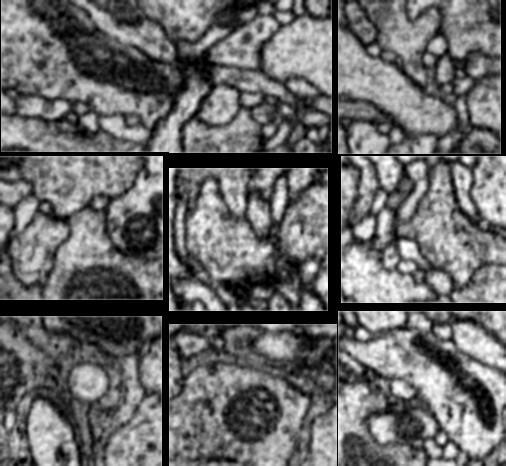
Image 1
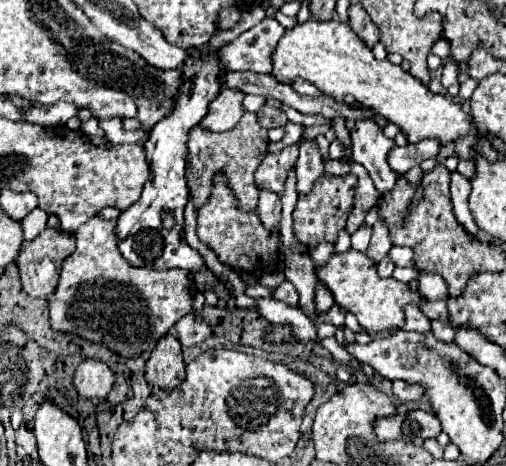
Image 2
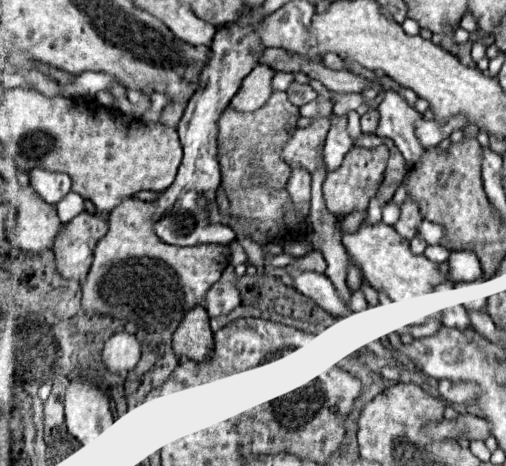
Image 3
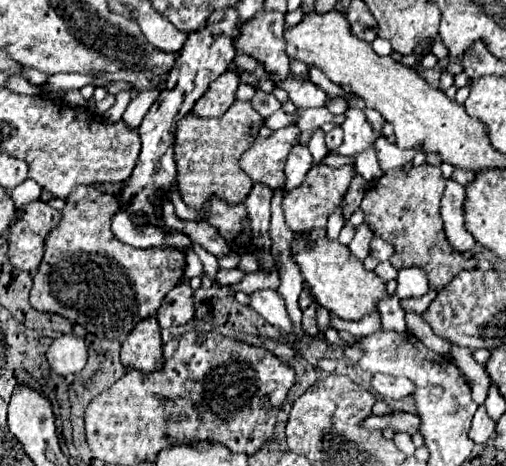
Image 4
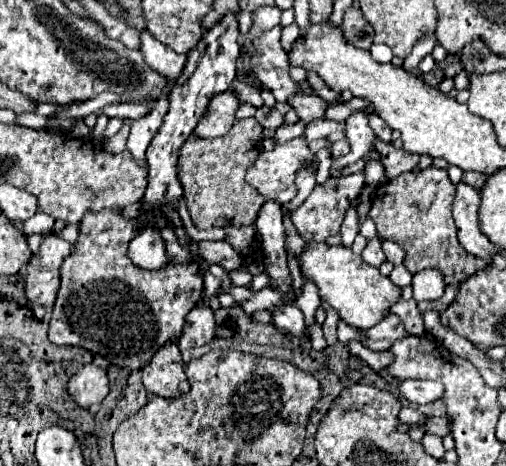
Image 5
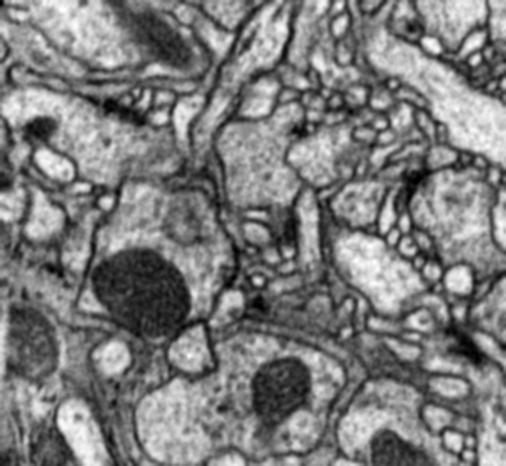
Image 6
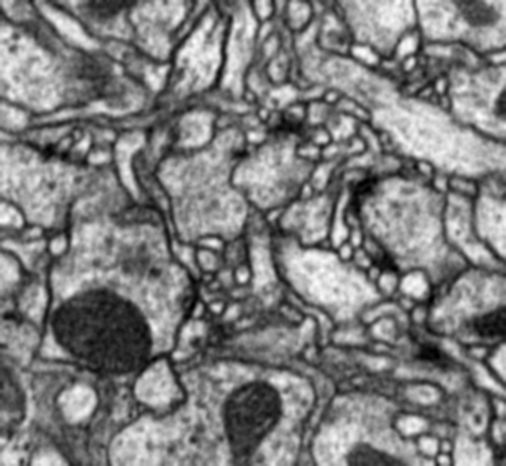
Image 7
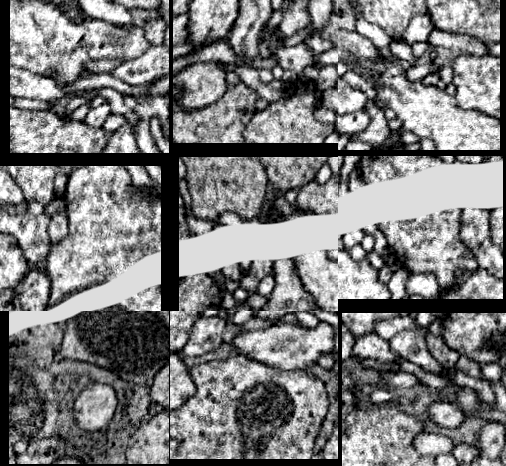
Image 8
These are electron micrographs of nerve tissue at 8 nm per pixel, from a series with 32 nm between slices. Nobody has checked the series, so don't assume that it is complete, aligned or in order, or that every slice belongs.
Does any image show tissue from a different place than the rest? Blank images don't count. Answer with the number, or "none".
none

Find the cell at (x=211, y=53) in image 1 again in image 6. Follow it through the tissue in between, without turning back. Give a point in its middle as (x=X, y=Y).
(x=322, y=52)

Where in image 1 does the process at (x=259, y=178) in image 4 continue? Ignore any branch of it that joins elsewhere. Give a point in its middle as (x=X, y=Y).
(x=264, y=179)

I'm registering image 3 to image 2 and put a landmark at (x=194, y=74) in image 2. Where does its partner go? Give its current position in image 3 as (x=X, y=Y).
(x=224, y=50)

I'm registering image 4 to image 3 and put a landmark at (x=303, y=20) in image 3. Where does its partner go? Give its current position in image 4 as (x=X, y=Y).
(x=274, y=28)

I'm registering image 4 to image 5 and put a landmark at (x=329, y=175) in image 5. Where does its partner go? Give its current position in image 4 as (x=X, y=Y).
(x=321, y=165)

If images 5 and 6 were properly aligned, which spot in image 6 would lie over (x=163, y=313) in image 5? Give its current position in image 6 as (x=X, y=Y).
(x=193, y=288)

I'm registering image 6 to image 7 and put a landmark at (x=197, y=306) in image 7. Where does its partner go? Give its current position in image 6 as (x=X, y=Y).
(x=238, y=278)

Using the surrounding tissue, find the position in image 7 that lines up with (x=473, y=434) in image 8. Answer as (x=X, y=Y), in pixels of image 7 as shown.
(x=456, y=413)

